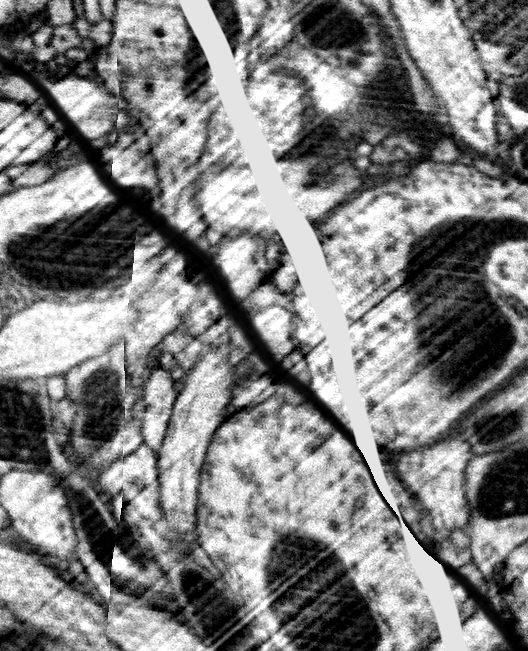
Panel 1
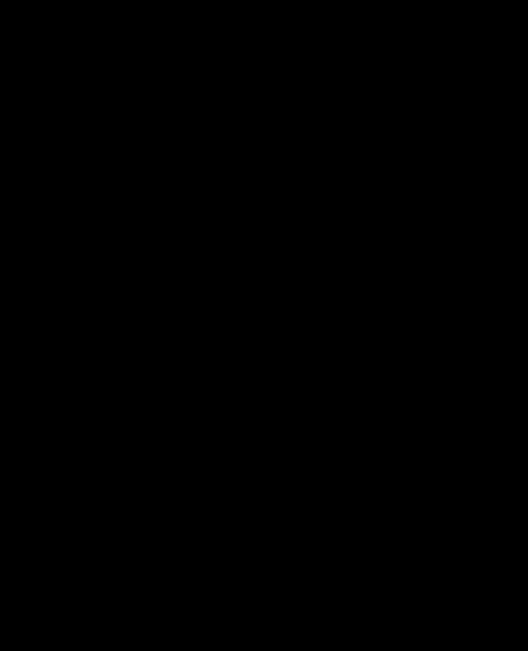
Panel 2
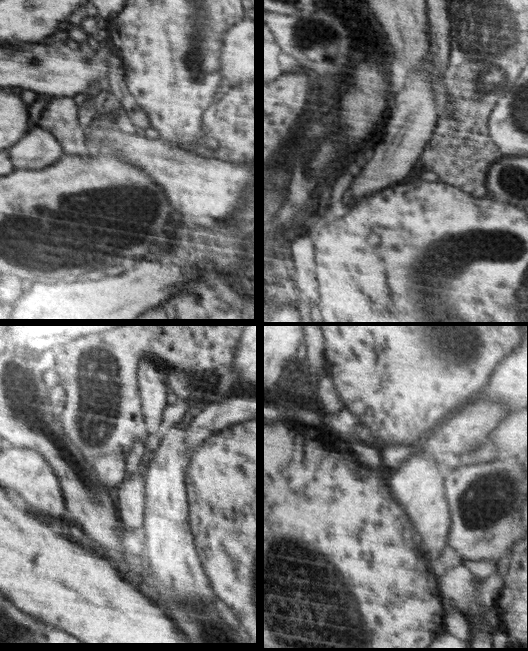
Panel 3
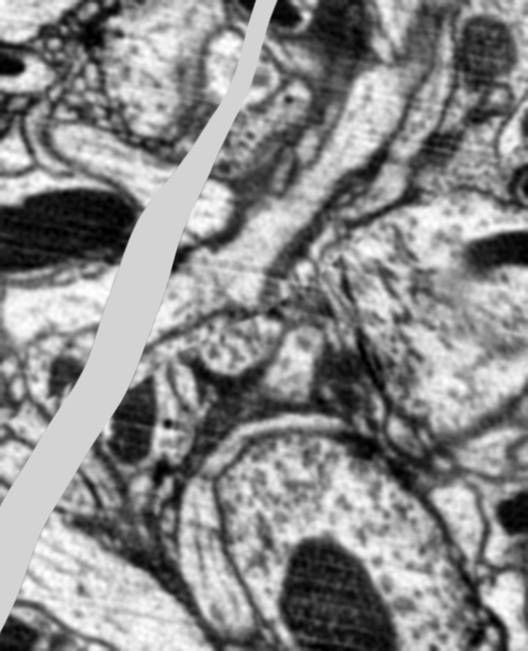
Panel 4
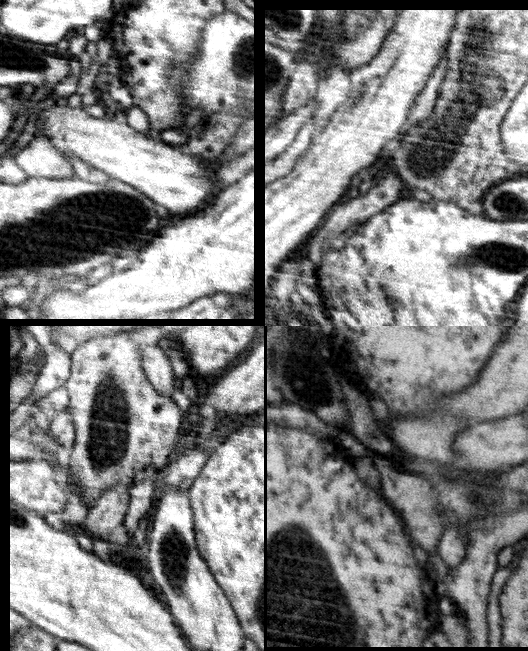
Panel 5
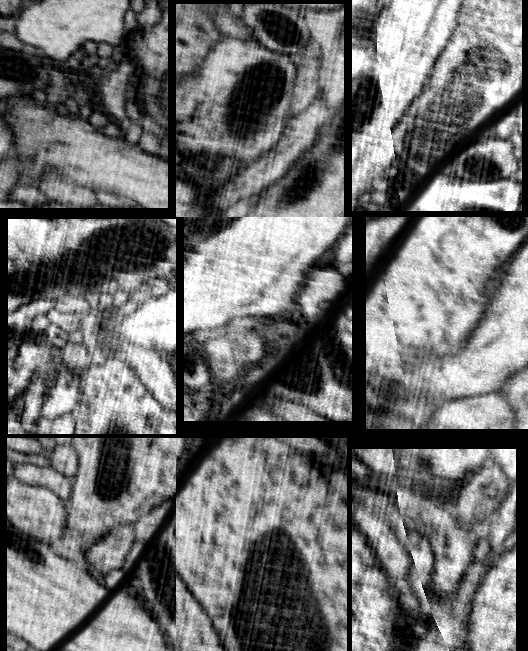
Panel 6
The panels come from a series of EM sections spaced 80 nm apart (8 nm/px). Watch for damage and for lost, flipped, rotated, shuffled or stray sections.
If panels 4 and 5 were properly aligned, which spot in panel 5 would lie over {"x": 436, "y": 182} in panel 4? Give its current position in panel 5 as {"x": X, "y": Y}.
{"x": 435, "y": 176}

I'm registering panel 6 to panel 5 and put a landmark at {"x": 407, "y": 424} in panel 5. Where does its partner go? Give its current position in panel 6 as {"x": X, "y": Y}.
{"x": 404, "y": 423}

